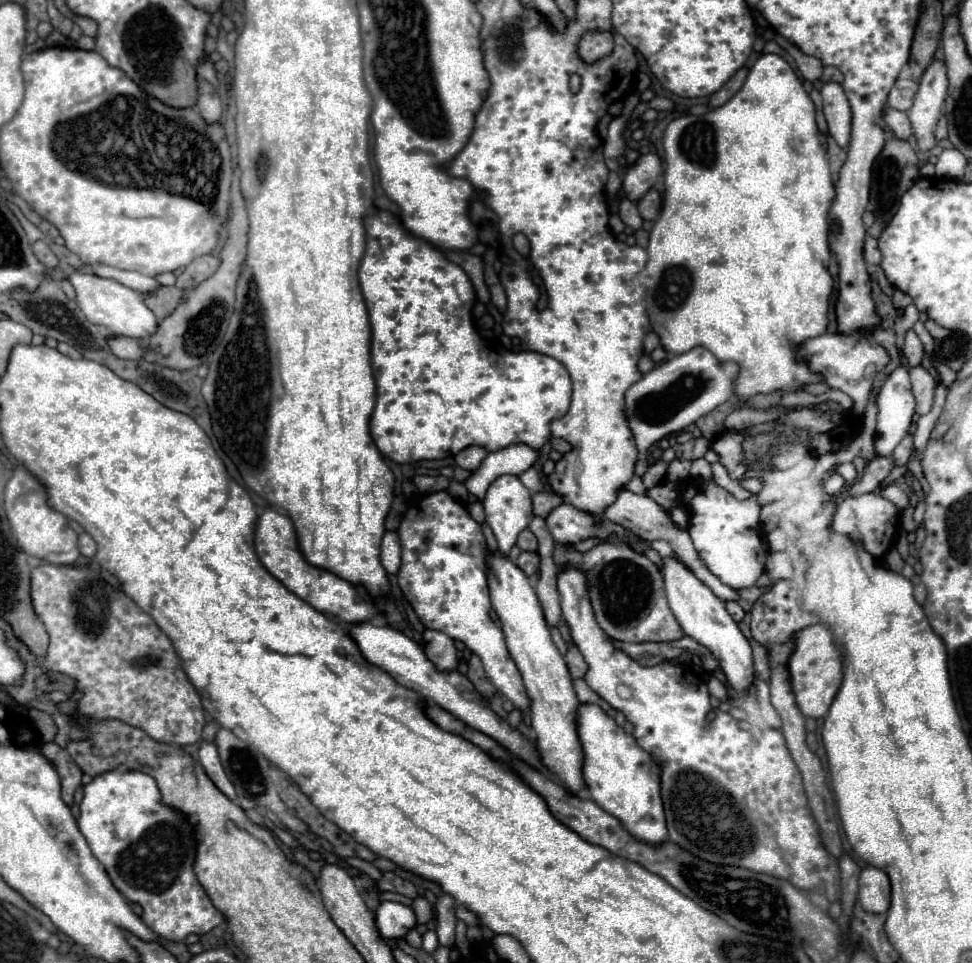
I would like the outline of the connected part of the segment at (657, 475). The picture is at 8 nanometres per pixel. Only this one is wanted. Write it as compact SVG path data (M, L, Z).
M658 461L658 463L650 465L650 467L648 467L648 471L642 475L646 489L652 489L654 485L658 485L658 483L664 479L666 469L668 469L668 463L664 463L664 461Z

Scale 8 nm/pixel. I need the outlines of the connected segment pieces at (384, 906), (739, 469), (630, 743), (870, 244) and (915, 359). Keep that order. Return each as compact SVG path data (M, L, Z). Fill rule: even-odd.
M382 901L374 917L376 917L376 929L384 939L400 939L416 925L414 911L394 901Z
M730 431L712 443L712 449L722 457L722 465L728 469L732 479L740 479L746 471L746 467L742 465L742 439L742 433Z
M582 703L578 707L576 729L584 751L582 775L592 801L620 819L636 839L644 839L646 843L666 841L666 823L662 835L664 807L660 799L660 767L654 759L598 705Z
M866 235L866 241L864 241L864 259L866 259L866 263L872 263L872 265L878 265L882 261L878 243L870 235Z
M908 331L908 333L906 333L906 339L904 339L904 347L902 347L902 351L904 351L904 355L908 357L910 367L920 365L922 355L924 355L924 347L922 347L922 341L918 339L918 335L916 335L914 331Z

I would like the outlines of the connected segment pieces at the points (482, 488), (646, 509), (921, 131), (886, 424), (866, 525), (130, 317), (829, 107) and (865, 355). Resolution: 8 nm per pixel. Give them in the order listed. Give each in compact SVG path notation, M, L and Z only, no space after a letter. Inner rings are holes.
M512 443L500 451L488 453L488 457L480 463L480 467L474 473L470 473L464 485L472 495L476 495L482 501L488 485L494 479L498 479L500 475L520 475L528 471L538 461L538 457L538 451L528 447L526 443Z
M620 489L616 501L606 507L604 517L606 517L608 521L612 521L612 523L618 523L618 525L626 527L628 531L632 531L634 535L638 535L640 539L644 539L644 541L648 541L648 543L654 541L654 539L666 539L666 541L672 545L672 549L674 549L674 553L678 555L678 559L680 559L688 569L692 569L692 573L694 573L704 585L708 585L716 597L720 597L722 601L738 599L738 593L736 593L732 587L720 583L720 579L716 579L716 575L712 575L712 573L708 571L708 567L702 563L702 559L698 557L698 553L696 553L694 545L692 545L692 539L690 539L688 531L680 531L680 529L672 523L670 515L668 515L656 501L652 501L650 497L646 497L646 495L636 495L636 493L632 493L632 491L628 491L628 489Z
M934 61L924 71L918 93L914 97L914 105L908 111L908 119L912 123L916 145L920 147L920 151L930 151L938 143L934 137L934 129L946 99L946 91L948 91L948 77L944 71L944 63Z
M898 367L882 385L876 399L878 423L874 447L878 455L890 455L904 439L914 417L914 395L910 389L908 369Z
M880 485L878 489L858 495L858 497L844 497L838 505L838 511L834 515L834 525L832 529L844 535L850 535L854 541L862 541L866 551L872 553L876 559L884 557L888 553L888 549L892 547L892 539L896 537L898 531L898 509L892 501L880 497L880 491L886 485Z
M72 273L68 281L74 285L76 301L90 323L104 325L106 329L110 329L112 335L124 335L132 339L148 339L152 333L156 333L158 319L144 305L142 295L136 293L134 289L124 287L114 279L104 279L96 275L84 275L84 273Z
M824 83L822 89L824 99L824 115L828 123L828 133L836 139L840 147L846 147L850 141L850 123L852 123L852 111L850 103L846 99L846 93L838 83Z
M864 331L854 333L824 333L820 337L808 339L800 353L800 357L806 357L810 361L810 369L824 375L824 381L832 389L840 389L848 393L854 399L854 407L858 407L858 417L864 417L868 395L872 389L874 375L882 371L890 363L890 355L882 345L874 345Z

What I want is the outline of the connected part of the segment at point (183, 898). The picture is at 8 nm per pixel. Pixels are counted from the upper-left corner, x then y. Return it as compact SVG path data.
M114 769L96 775L84 787L78 827L114 887L128 901L142 905L142 921L154 933L184 941L190 933L208 933L224 921L194 875L194 825L184 813L162 803L160 789L148 773Z

